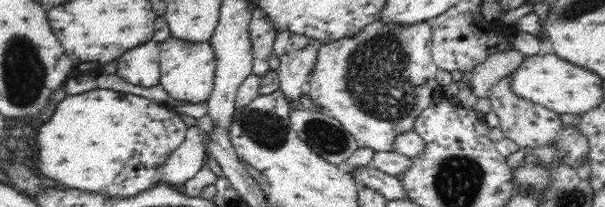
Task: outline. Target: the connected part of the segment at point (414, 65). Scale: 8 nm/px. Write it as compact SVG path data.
M378 19L369 23L353 37L322 43L316 55L316 63L311 78L306 85L308 98L334 119L340 121L355 139L364 141L366 147L374 151L395 151L394 139L400 133L412 131L414 121L432 103L432 95L439 86L436 73L439 67L433 62L433 27L428 21L411 26L386 23Z

